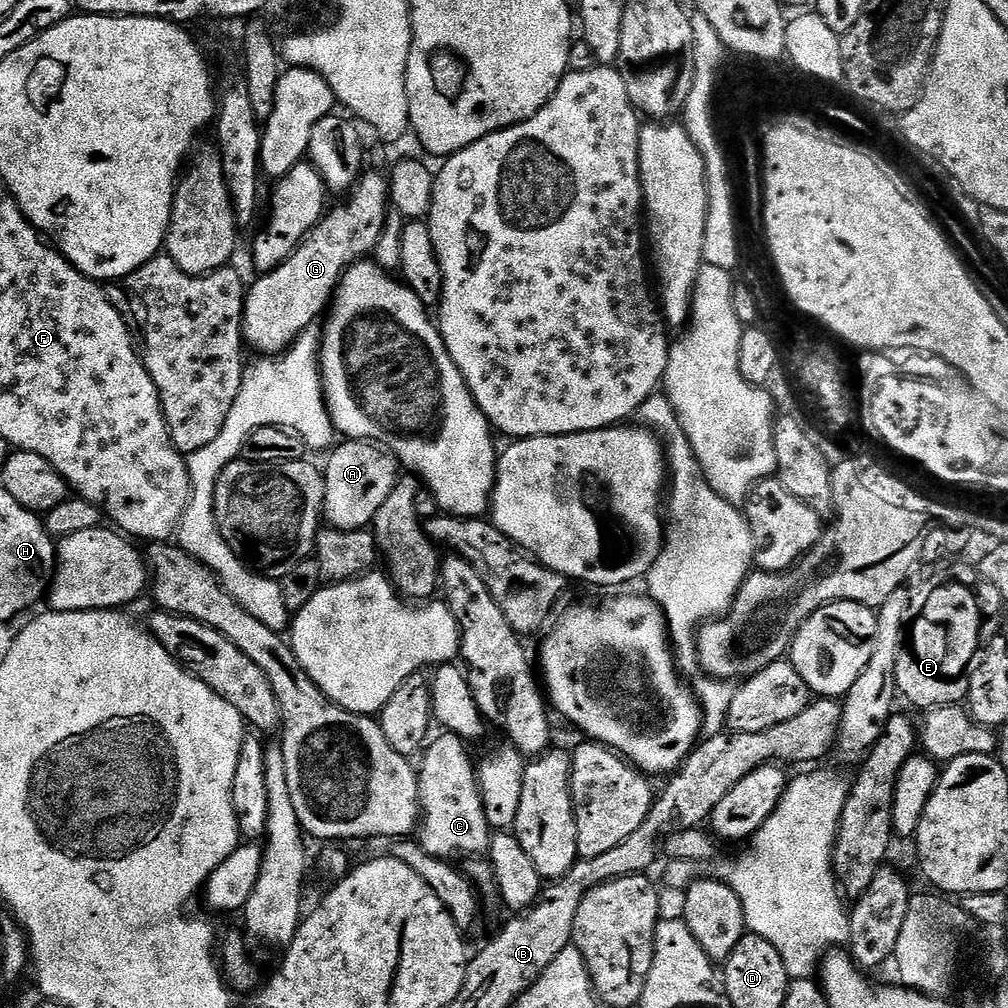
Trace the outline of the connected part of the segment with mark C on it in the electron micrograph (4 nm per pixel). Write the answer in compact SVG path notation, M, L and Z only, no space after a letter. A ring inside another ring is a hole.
M440 734L436 741L423 749L424 769L418 772L420 781L420 807L423 820L418 828L418 843L431 856L453 858L484 854L490 843L490 829L486 818L477 765L472 765L469 745L459 736ZM432 744L432 745L431 745Z

